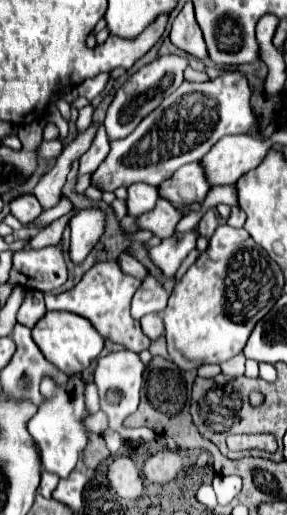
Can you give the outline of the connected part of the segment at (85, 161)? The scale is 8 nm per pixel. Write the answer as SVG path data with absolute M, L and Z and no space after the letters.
M100 128L100 130L98 130L98 136L94 138L94 144L92 144L90 150L80 158L78 176L92 174L92 172L104 162L104 158L108 156L108 150L110 150L110 144L108 144L108 140L106 140L106 132L104 132L104 128Z

